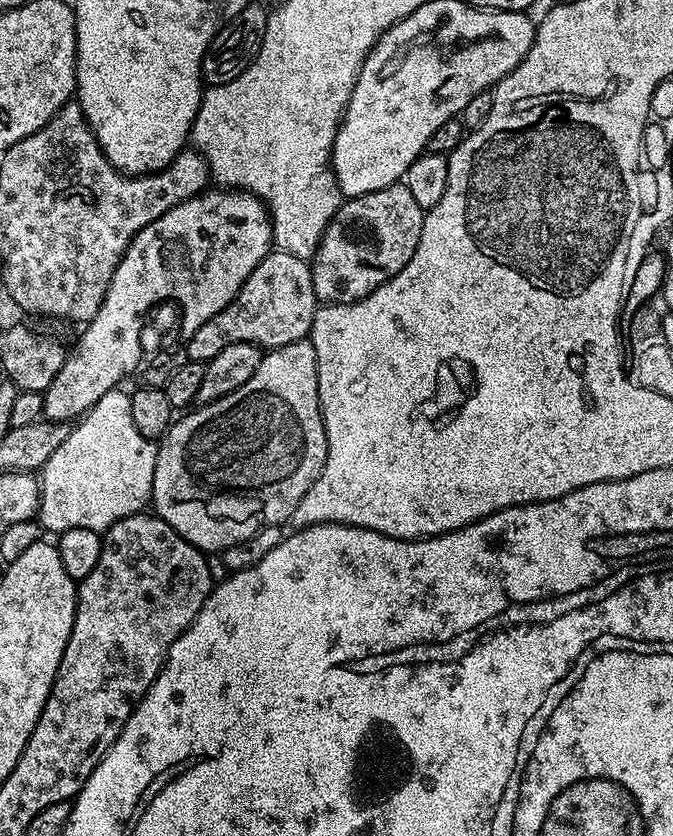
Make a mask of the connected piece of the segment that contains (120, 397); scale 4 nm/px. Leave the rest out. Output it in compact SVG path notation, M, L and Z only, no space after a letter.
M119 387L110 389L96 405L83 416L69 431L66 442L50 454L50 458L39 469L40 510L38 521L48 532L59 534L66 530L81 528L94 530L101 534L107 532L109 526L127 516L134 516L149 507L154 486L154 466L156 465L157 445L138 434L138 426L134 426L134 418L130 415L130 395L120 392Z

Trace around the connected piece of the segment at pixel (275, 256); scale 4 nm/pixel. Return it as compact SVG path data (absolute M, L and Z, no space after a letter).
M273 250L266 258L262 258L262 262L258 262L258 266L254 266L254 274L250 274L246 282L242 282L242 290L238 290L235 298L225 308L218 310L218 314L214 314L210 322L202 322L202 326L198 326L198 330L194 330L194 334L187 337L187 359L210 361L214 354L226 350L226 346L231 344L255 344L261 350L271 350L286 346L290 342L298 342L311 333L317 307L311 263L302 258L294 258L294 254Z

